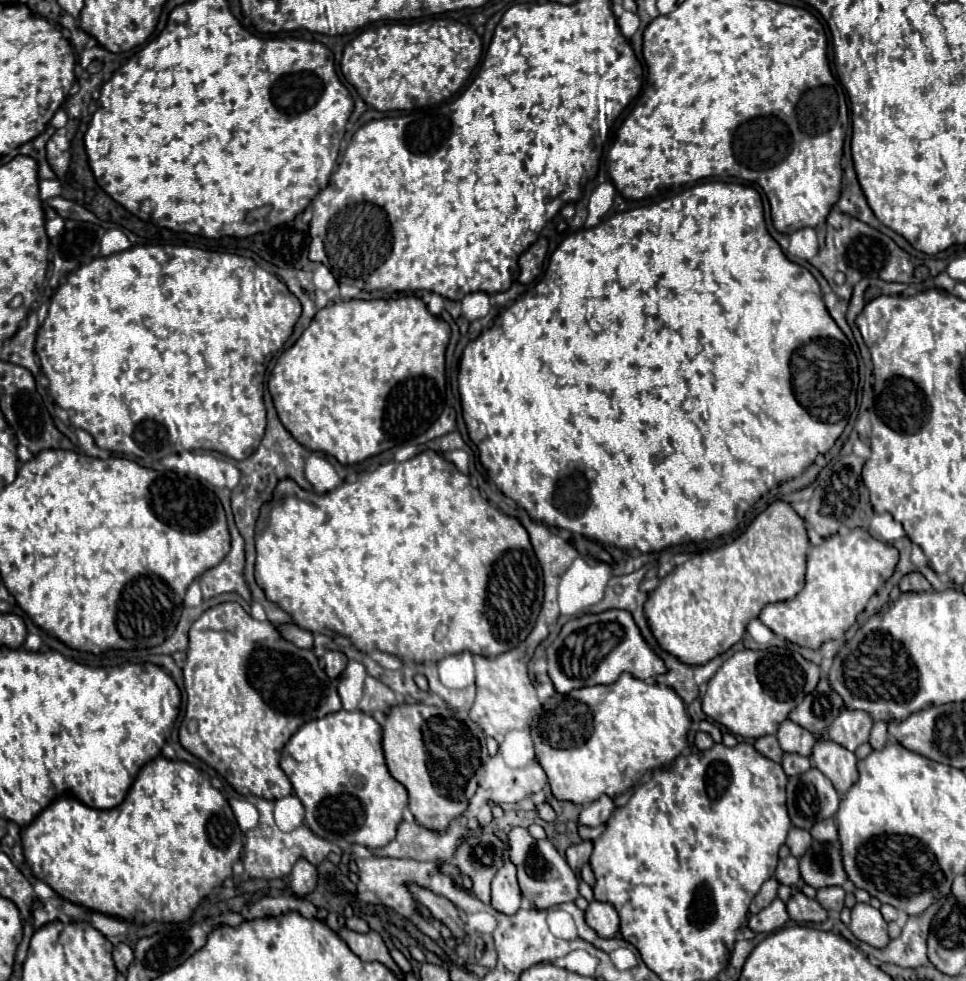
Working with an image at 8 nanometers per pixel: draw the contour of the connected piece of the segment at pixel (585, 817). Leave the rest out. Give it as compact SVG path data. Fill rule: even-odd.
M601 796L591 804L585 804L579 816L579 822L585 826L601 826L605 824L615 810L615 802L609 796Z

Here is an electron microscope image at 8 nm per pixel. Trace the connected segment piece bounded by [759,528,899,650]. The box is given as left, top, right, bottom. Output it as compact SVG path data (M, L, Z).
M855 528L845 536L831 536L829 540L823 540L823 544L809 550L805 588L793 600L767 604L761 610L759 620L773 634L797 646L817 650L829 640L843 638L857 616L865 610L867 600L873 596L873 588L869 586L881 586L889 580L897 568L897 562L897 548L873 538L863 528Z

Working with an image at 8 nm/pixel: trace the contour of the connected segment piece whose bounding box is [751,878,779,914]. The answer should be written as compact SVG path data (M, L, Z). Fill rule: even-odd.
M769 878L769 880L763 884L763 888L759 890L759 894L753 898L753 904L751 904L751 912L753 912L753 914L757 914L759 910L767 908L767 906L777 898L777 886L779 886L779 882L777 882L775 878Z

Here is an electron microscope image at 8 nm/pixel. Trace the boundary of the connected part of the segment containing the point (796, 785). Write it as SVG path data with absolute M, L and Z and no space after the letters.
M809 768L801 776L787 782L787 808L793 826L811 830L813 824L833 818L839 808L839 794L831 780L817 768Z

